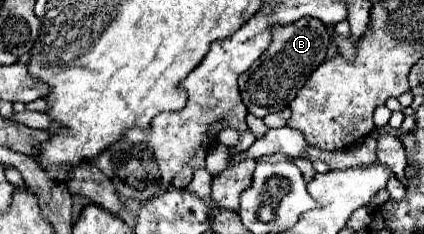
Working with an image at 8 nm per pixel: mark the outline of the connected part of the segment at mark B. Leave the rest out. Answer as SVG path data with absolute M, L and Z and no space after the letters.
M300 18L298 22L274 28L268 50L262 52L262 56L238 80L242 102L246 104L248 112L264 118L266 114L284 110L288 102L296 98L310 74L326 60L328 42L326 26L318 18Z

